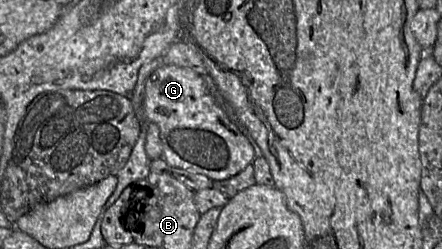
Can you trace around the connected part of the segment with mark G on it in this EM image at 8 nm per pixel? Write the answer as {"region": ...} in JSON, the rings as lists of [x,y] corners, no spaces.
{"region":[[[161,64],[153,71],[145,83],[144,116],[148,122],[158,126],[163,146],[162,159],[172,167],[220,181],[240,173],[256,157],[248,139],[210,94],[204,78],[190,68]]]}

